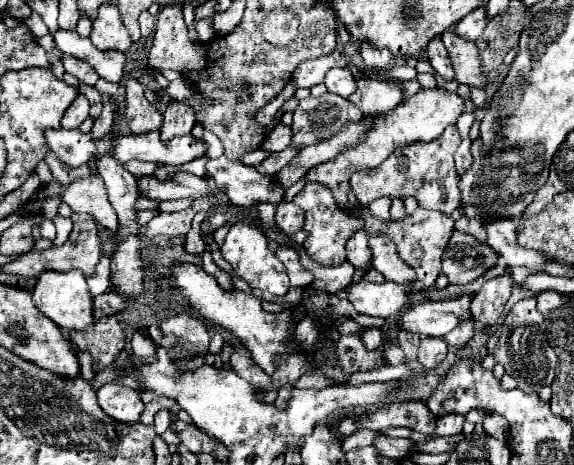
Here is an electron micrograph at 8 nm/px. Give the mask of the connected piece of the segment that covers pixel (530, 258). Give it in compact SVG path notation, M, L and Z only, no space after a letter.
M493 219L493 223L485 223L487 245L493 247L507 267L529 267L539 269L547 263L547 259L539 251L525 249L517 243L515 223L511 219Z

